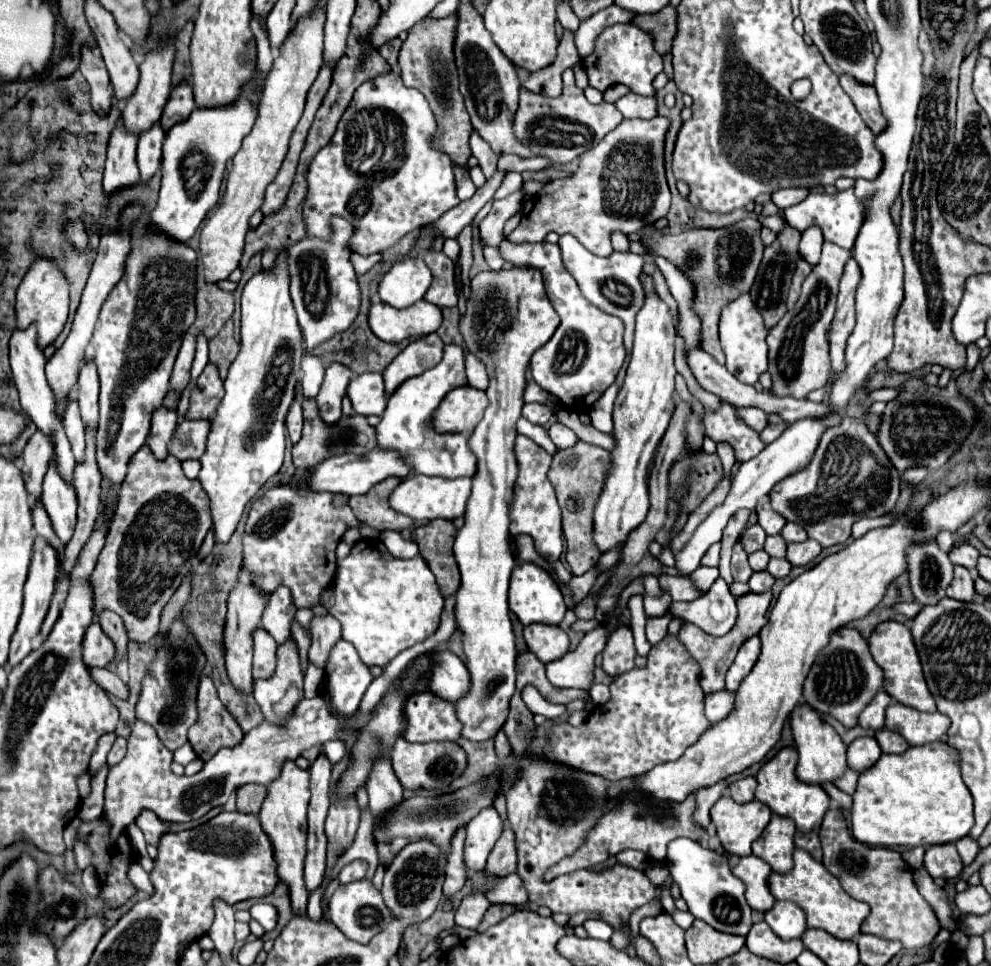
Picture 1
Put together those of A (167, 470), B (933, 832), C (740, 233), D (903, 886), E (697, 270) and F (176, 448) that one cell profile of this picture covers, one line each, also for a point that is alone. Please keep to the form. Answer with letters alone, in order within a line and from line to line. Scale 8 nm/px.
A
B
C E
D
F

